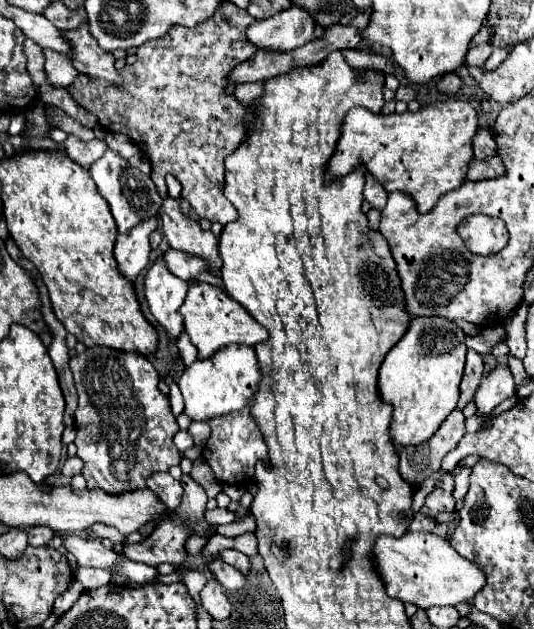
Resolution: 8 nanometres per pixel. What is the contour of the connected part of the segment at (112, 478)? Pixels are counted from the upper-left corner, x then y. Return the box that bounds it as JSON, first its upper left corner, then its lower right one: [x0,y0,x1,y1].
[70,349,180,493]

